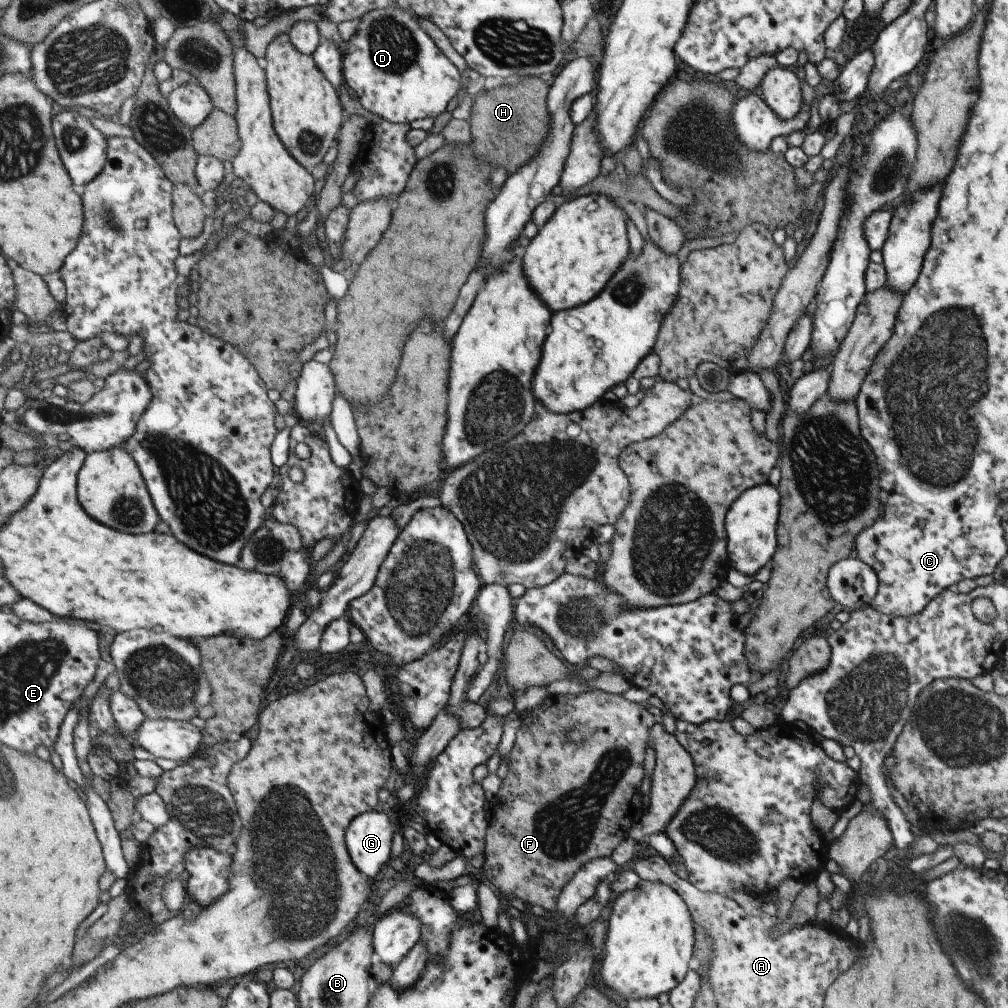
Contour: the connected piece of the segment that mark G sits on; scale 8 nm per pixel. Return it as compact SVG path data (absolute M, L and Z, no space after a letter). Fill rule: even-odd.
M379 811L359 815L347 829L346 843L355 866L365 876L375 878L392 859L393 822Z

